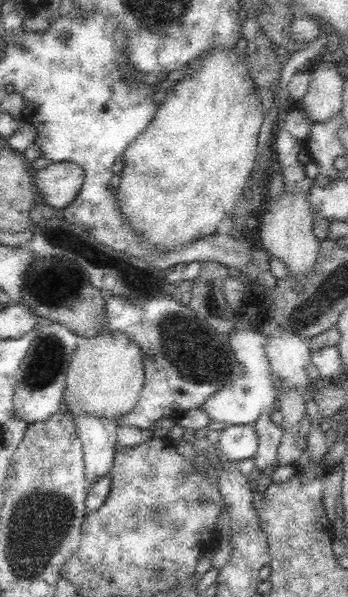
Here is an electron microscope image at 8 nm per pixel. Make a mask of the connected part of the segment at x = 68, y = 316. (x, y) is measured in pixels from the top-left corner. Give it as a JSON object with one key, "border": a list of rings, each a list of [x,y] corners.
{"border":[[[38,257],[30,275],[26,275],[22,305],[34,309],[34,314],[45,322],[68,327],[77,336],[93,337],[108,332],[106,304],[111,296],[90,284],[88,273],[76,261],[64,257]]]}

